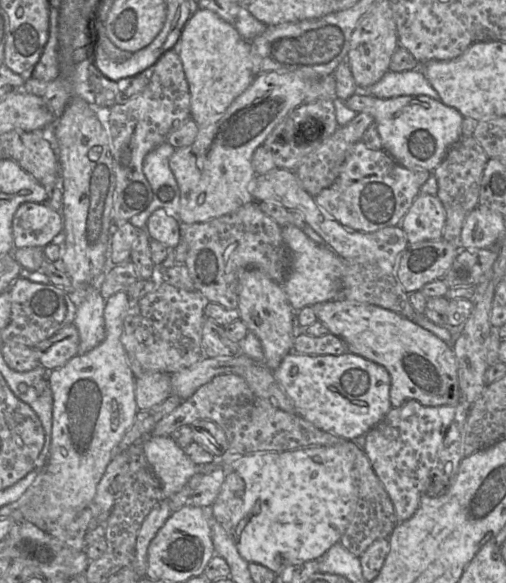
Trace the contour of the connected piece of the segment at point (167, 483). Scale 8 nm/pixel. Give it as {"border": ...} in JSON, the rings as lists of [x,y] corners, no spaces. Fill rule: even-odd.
{"border":[[[148,436],[141,443],[147,462],[160,483],[163,498],[166,499],[187,485],[193,475],[204,475],[222,468],[221,464],[214,464],[213,461],[204,465],[195,464],[170,436]]]}

